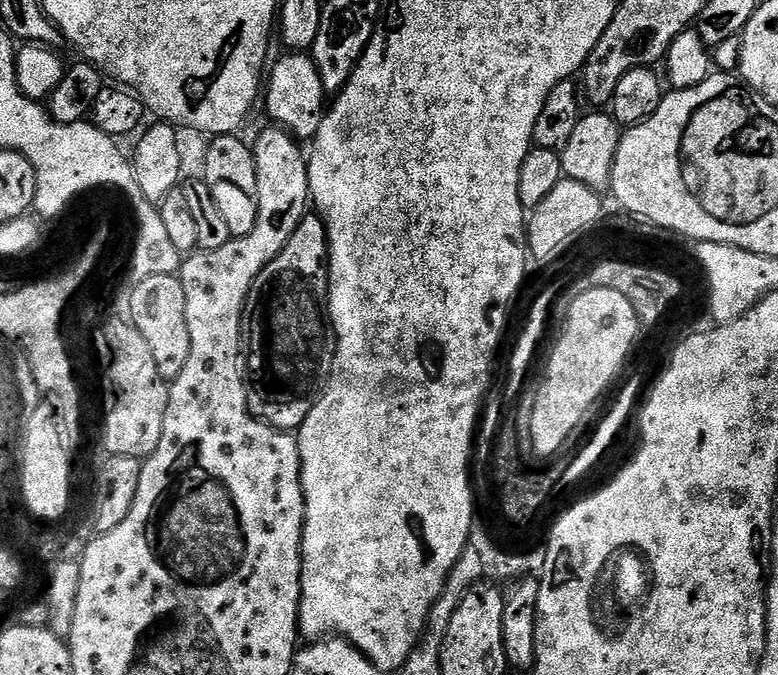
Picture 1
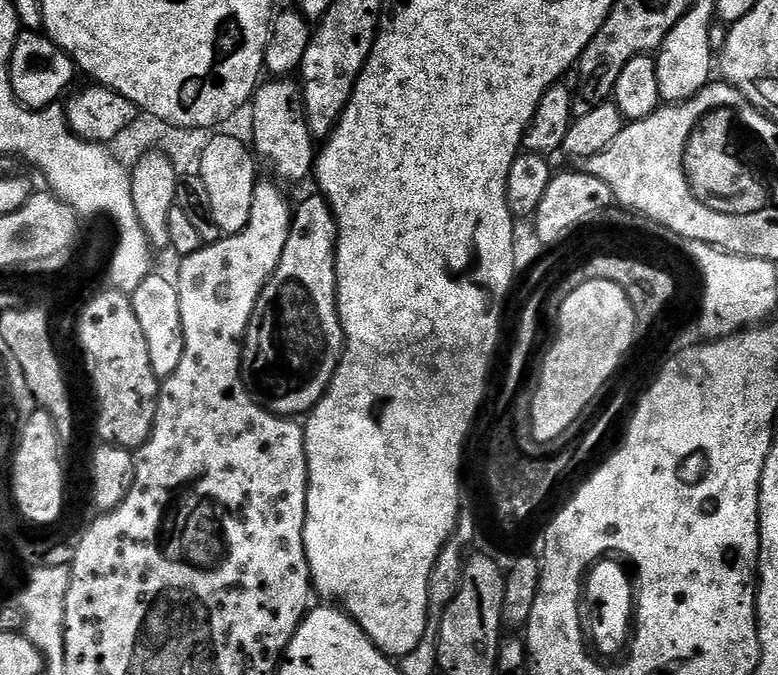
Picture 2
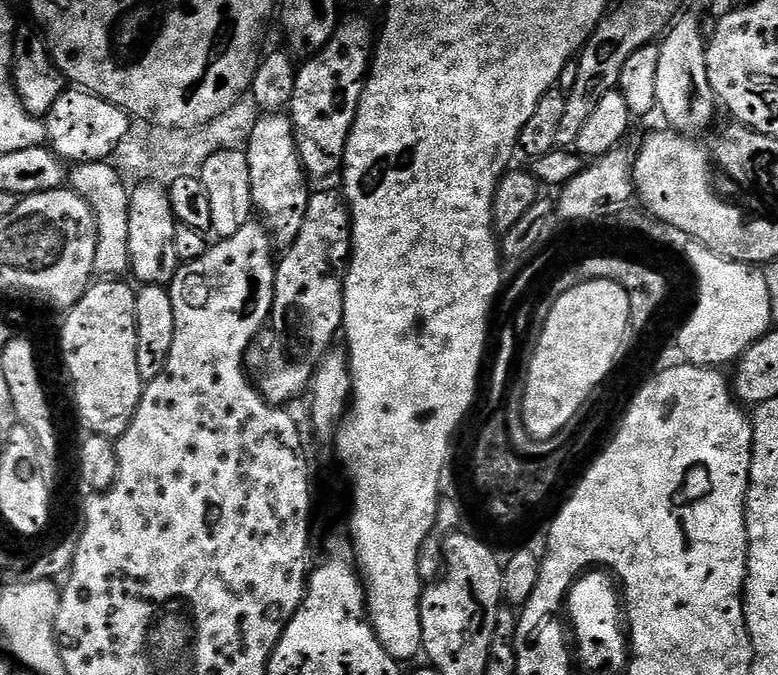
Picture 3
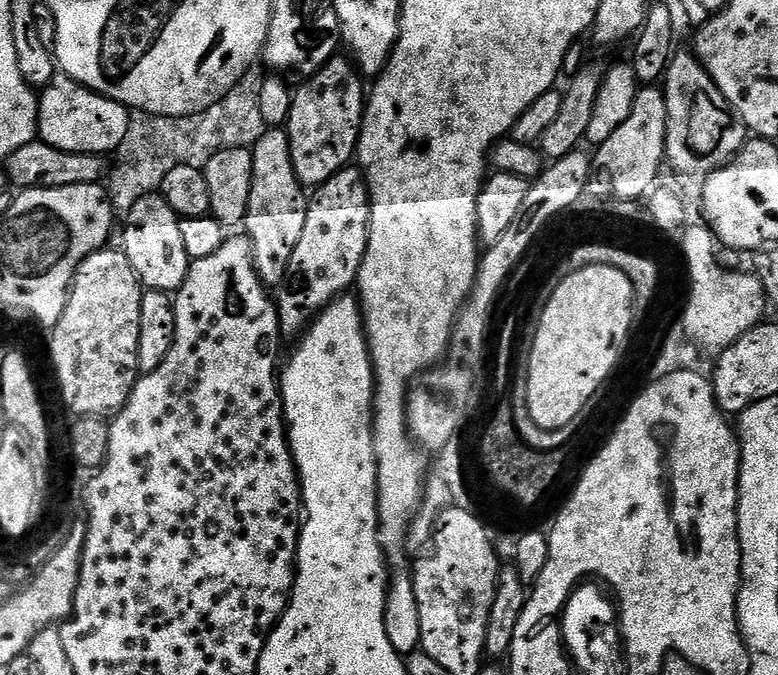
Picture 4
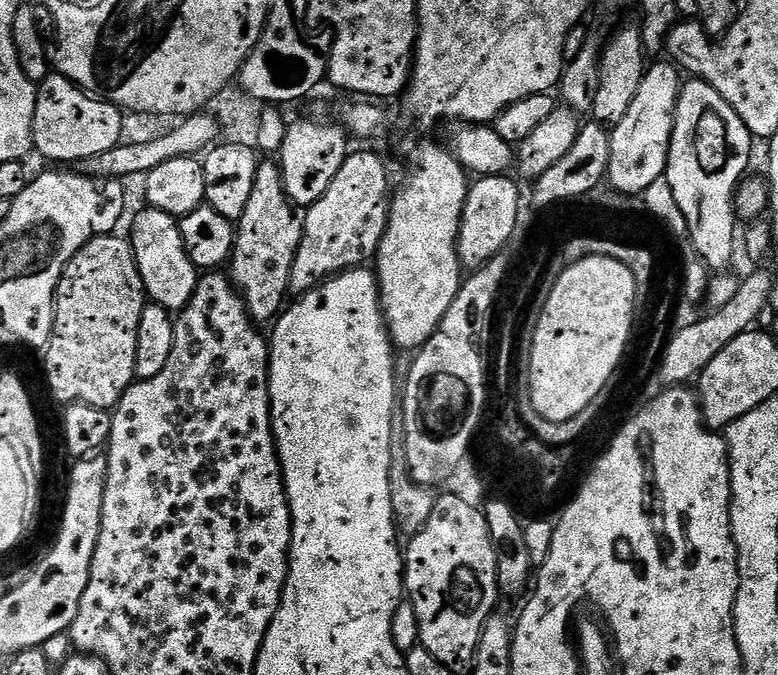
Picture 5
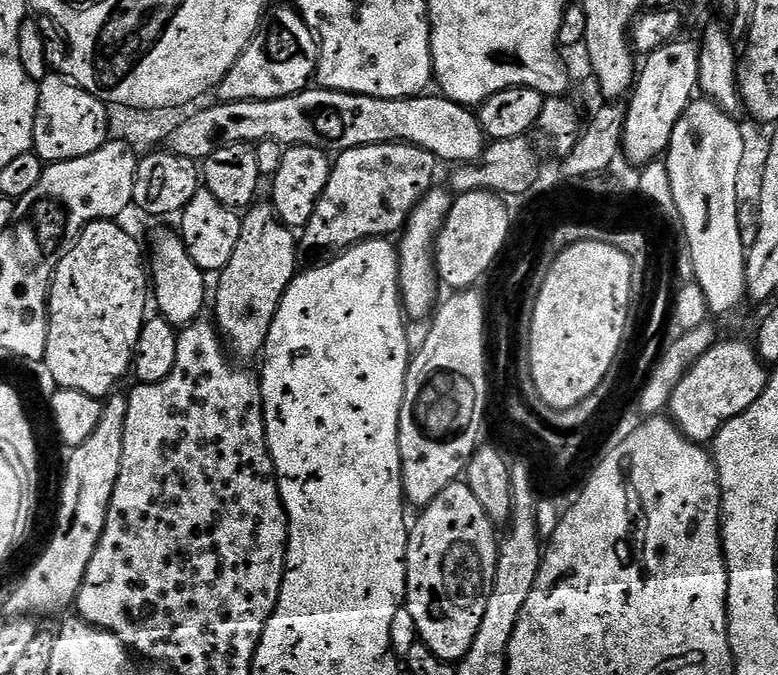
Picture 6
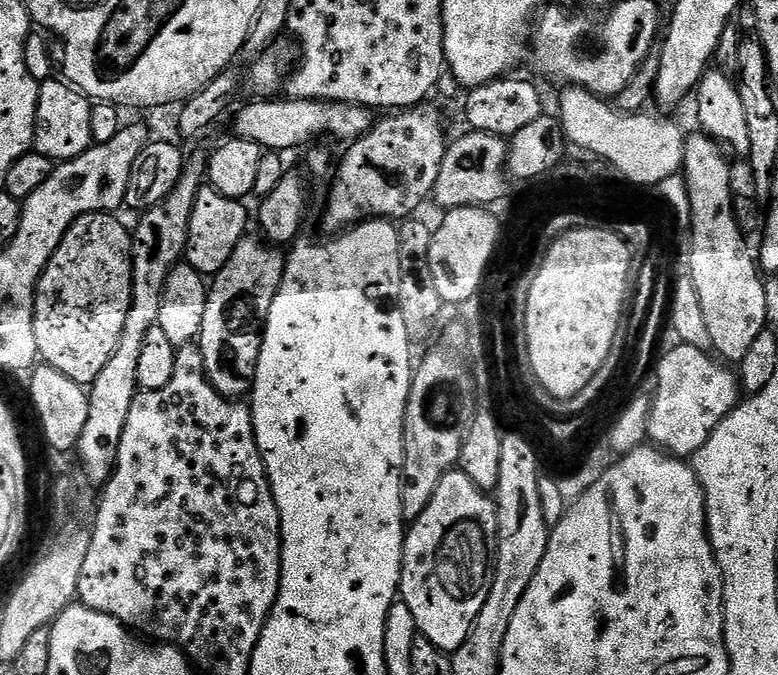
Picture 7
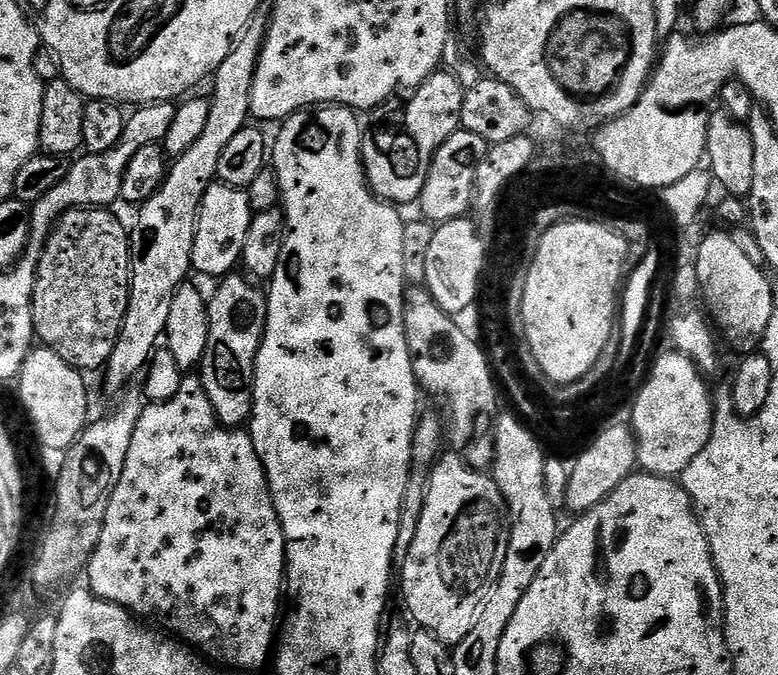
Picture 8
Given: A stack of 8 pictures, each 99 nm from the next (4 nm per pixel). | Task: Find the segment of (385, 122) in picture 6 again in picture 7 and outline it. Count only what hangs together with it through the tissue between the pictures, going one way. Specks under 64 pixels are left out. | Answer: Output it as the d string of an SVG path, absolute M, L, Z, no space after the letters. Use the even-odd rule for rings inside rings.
M260 98L256 104L248 104L236 116L235 135L241 140L254 142L262 150L281 154L287 148L308 144L319 136L333 136L336 140L351 142L359 140L371 131L373 113L357 104L335 104L329 100L293 100L291 98Z

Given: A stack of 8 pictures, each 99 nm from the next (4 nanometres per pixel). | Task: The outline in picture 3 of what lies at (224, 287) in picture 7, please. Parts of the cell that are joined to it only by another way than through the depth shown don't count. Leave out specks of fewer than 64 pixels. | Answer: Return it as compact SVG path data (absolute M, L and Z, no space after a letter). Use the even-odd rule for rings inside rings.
M280 110L261 115L246 143L246 151L250 162L250 186L255 211L264 215L262 223L268 229L275 247L287 250L294 238L298 238L298 230L302 230L310 195L304 164L296 148L296 128L291 115Z

